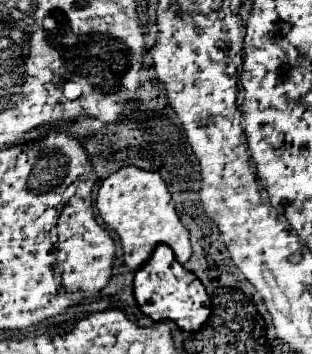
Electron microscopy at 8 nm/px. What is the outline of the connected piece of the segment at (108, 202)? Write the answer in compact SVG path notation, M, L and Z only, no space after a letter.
M123 167L117 173L109 175L97 195L97 209L103 217L103 221L117 231L123 243L123 259L129 269L139 269L153 253L157 245L169 245L177 257L177 261L183 265L191 257L191 243L189 243L189 231L183 227L175 213L175 205L171 201L171 195L167 191L165 181L155 171L143 171L137 167Z

